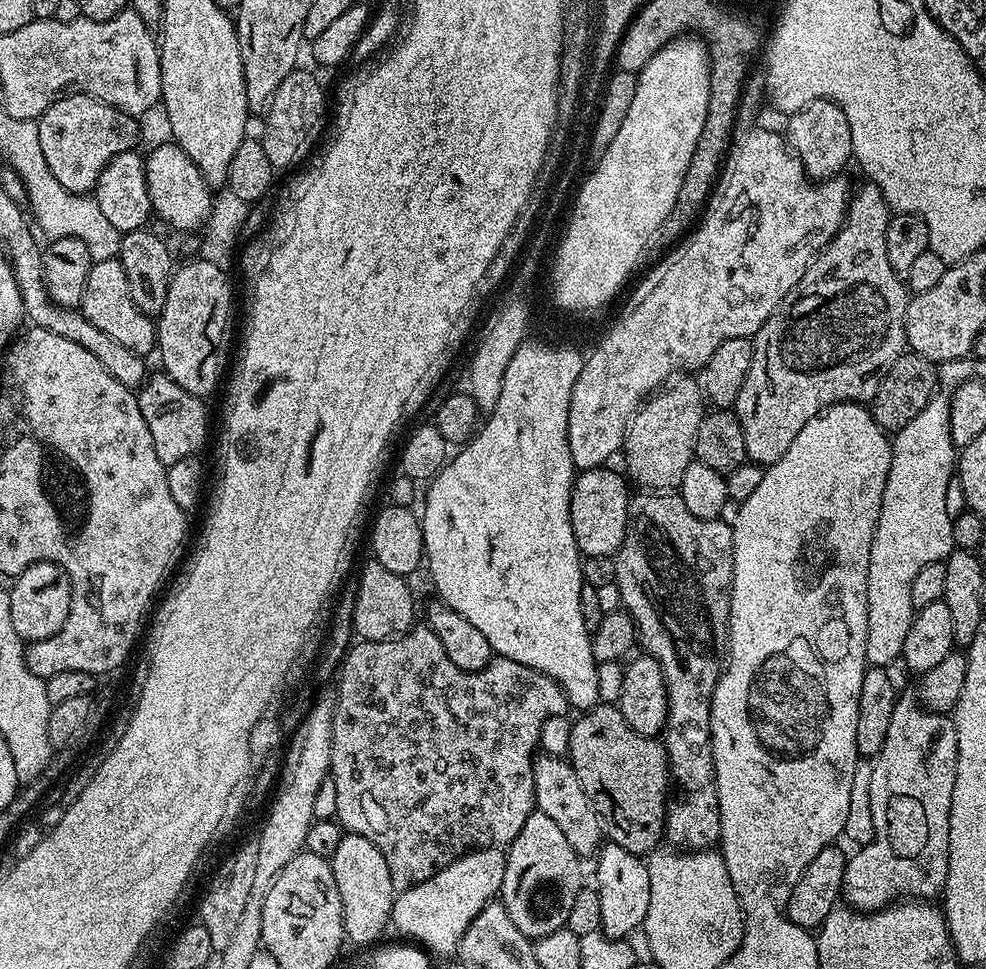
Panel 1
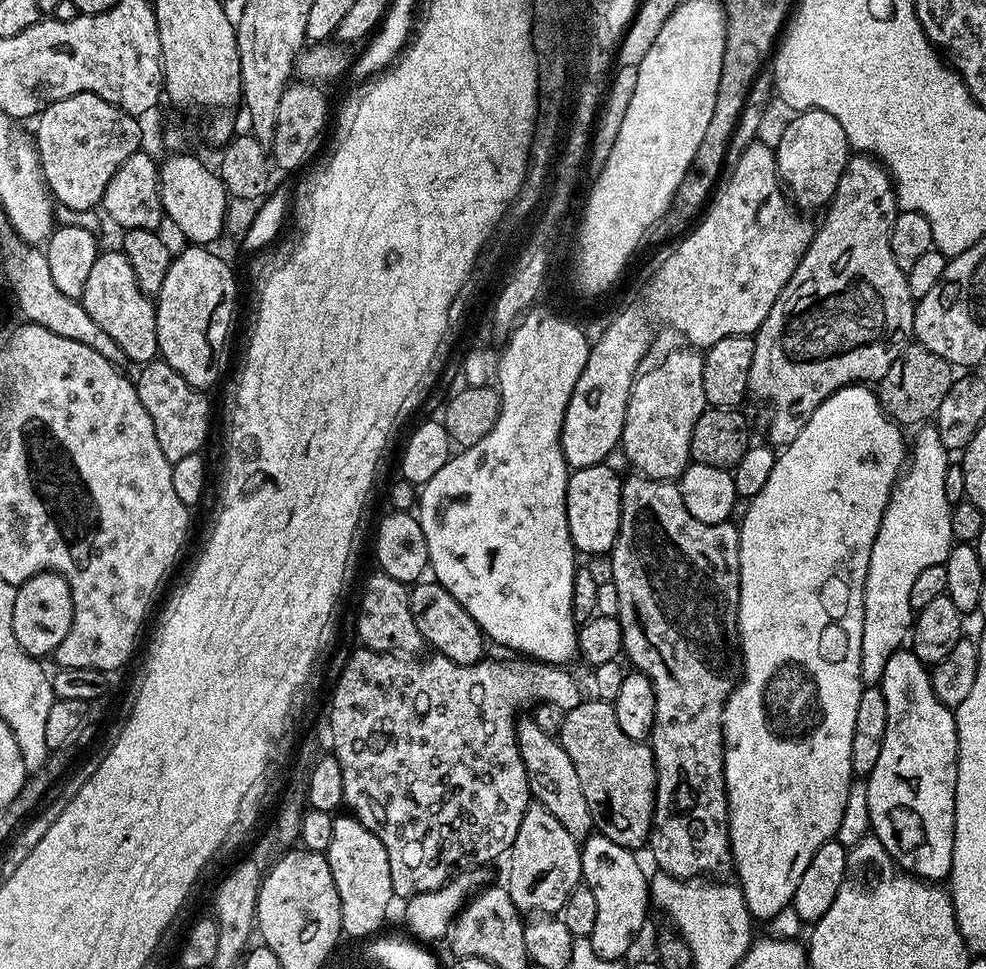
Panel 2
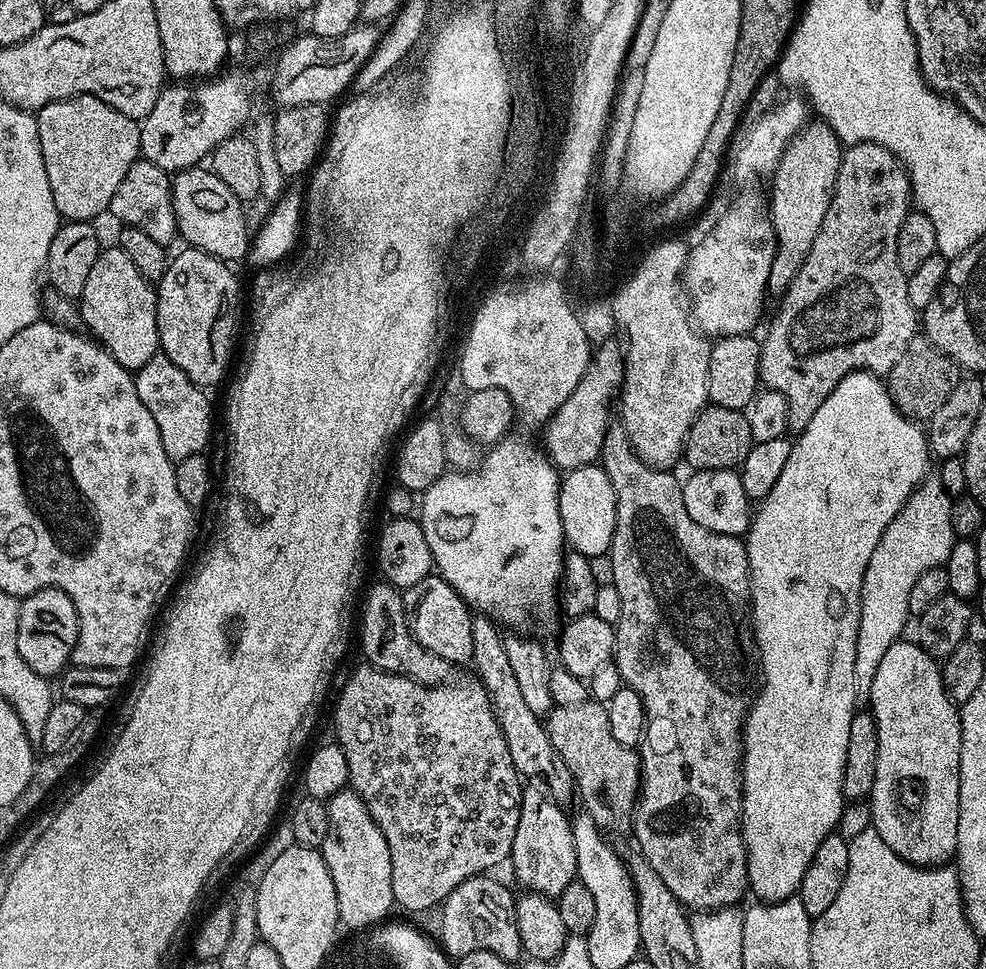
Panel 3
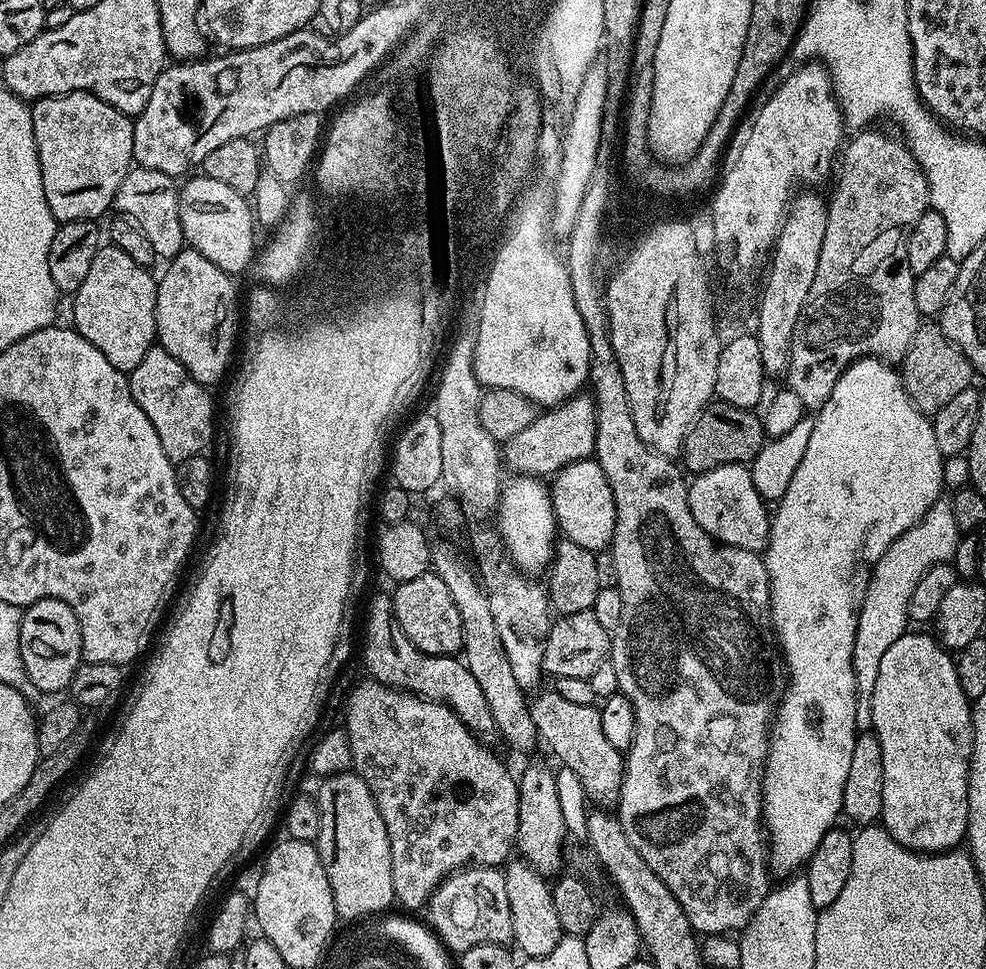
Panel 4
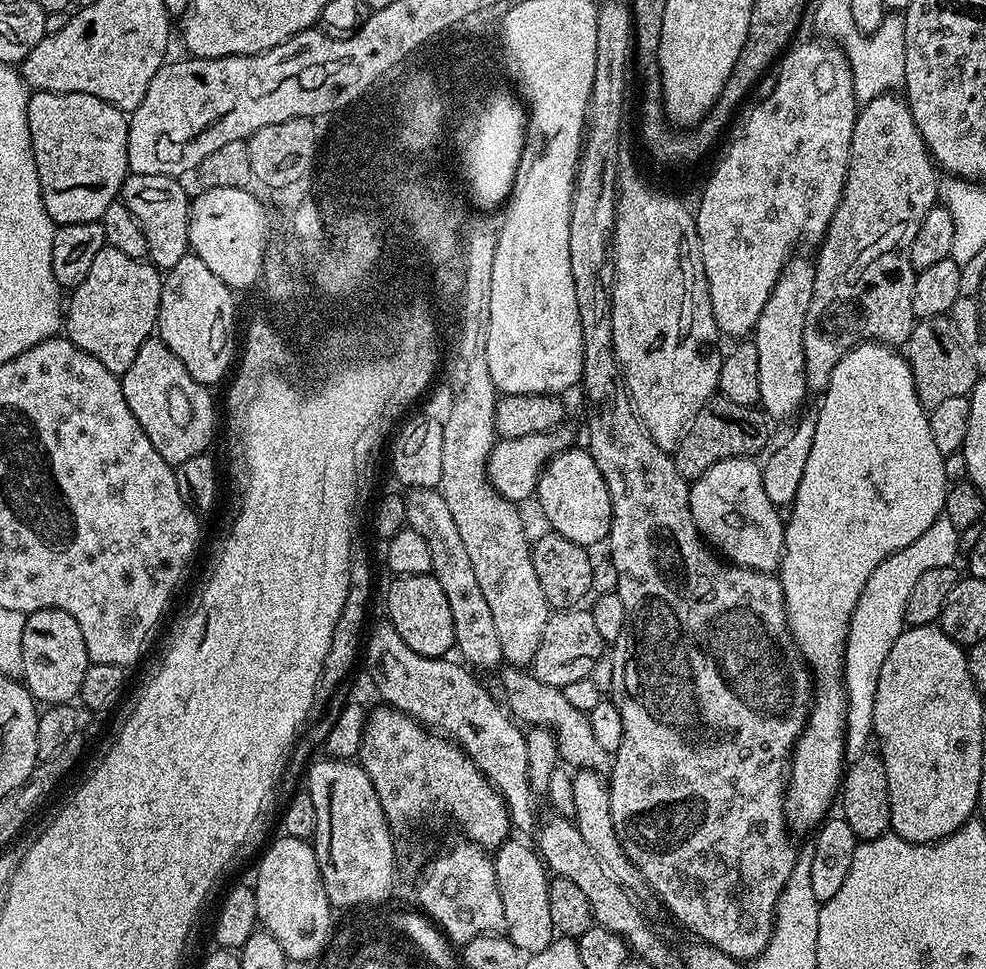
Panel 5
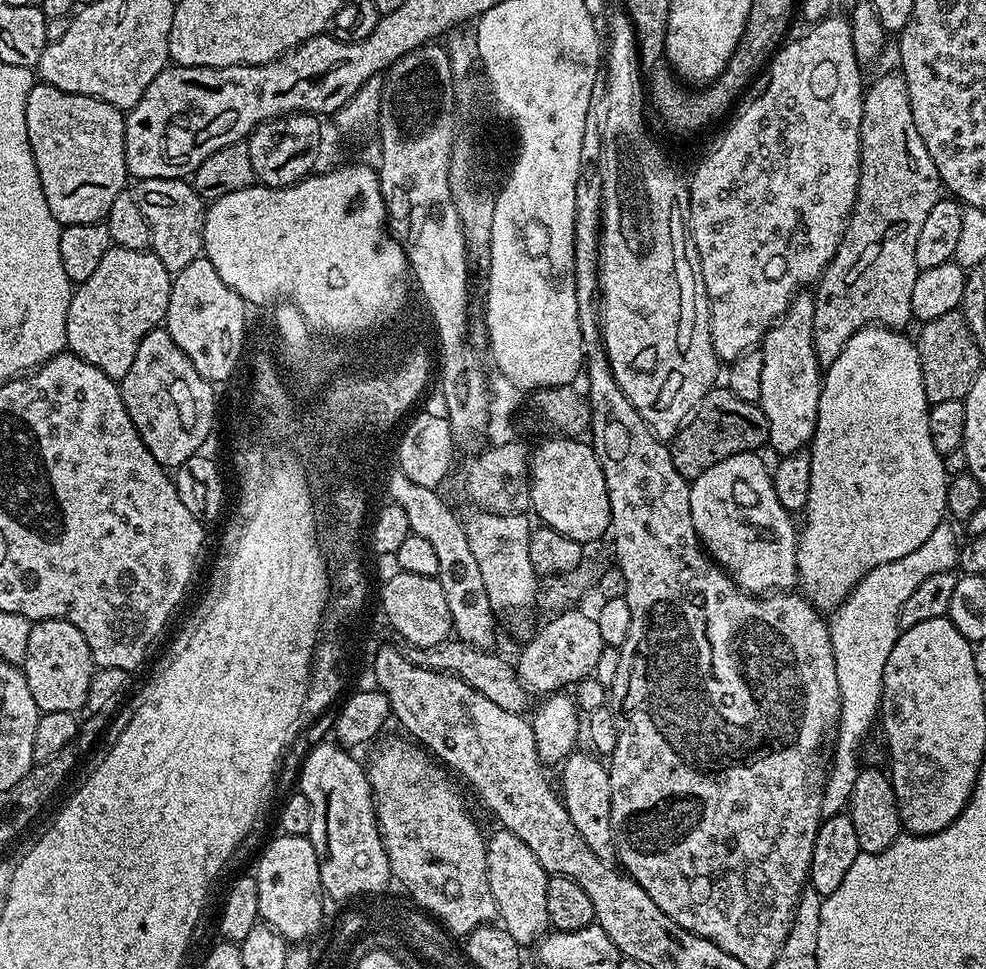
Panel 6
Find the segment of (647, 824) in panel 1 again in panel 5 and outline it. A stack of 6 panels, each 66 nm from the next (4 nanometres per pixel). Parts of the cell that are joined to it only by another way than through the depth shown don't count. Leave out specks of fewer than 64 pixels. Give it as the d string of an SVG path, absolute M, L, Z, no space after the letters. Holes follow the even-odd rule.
M504 666L499 669L498 675L500 684L504 687L502 700L507 711L525 725L551 728L556 733L556 749L565 765L576 770L600 770L603 769L604 763L604 767L609 763L609 753L604 752L602 746L598 746L598 742L595 741L588 713L570 706L570 698L566 698L563 688L546 686L538 682L538 678L532 675L531 671L523 668Z

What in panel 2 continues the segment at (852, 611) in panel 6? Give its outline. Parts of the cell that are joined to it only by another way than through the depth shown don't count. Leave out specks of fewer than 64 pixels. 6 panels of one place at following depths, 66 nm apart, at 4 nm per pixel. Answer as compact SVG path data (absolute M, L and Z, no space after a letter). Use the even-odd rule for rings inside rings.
M924 426L917 432L920 433L910 440L910 455L907 457L906 467L901 471L882 514L874 546L870 550L870 566L866 570L860 678L868 686L879 685L884 679L886 662L890 662L890 658L901 651L903 644L900 643L909 639L914 623L914 609L910 606L910 590L914 587L914 582L922 574L922 570L928 569L929 566L944 565L954 543L950 530L953 505L949 504L946 498L946 470L950 463L950 453L946 446L942 446L942 438L938 438L936 427Z

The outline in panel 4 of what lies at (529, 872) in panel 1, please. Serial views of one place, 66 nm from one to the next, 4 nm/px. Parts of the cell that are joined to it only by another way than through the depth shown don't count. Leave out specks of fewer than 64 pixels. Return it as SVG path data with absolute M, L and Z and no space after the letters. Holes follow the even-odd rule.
M540 764L530 765L521 776L518 776L520 801L516 848L519 855L528 861L529 866L545 878L555 877L561 871L560 863L564 860L566 833L562 806L558 806L557 779L557 773L552 773L550 769L543 768Z

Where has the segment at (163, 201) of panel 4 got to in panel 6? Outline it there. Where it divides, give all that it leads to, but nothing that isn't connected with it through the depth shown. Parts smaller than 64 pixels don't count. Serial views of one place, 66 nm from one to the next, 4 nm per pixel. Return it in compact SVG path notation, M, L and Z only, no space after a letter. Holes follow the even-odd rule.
M146 178L136 180L134 184L136 201L141 208L142 214L146 214L146 222L150 222L150 238L152 246L150 251L158 258L162 258L162 266L173 274L186 270L190 262L201 259L204 251L204 214L206 211L205 201L200 199L196 189L187 179L171 180L170 178Z

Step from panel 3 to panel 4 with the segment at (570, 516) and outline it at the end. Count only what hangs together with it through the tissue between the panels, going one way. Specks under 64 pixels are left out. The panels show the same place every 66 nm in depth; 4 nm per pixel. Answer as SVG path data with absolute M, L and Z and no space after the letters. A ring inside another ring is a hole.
M595 459L579 460L566 465L563 470L555 473L550 491L556 527L563 539L576 542L592 553L603 552L611 545L616 525L614 494L610 490L610 482L606 482L606 474L602 474L602 466Z

